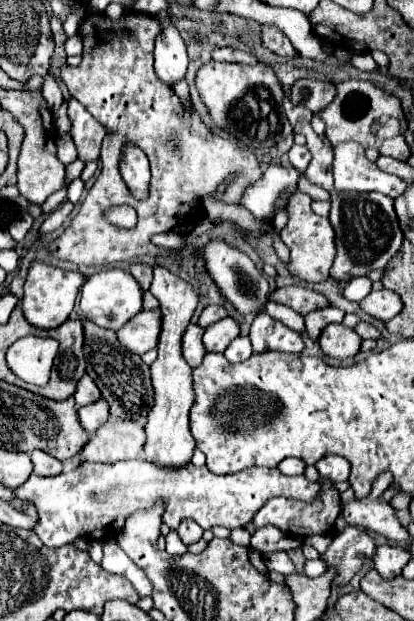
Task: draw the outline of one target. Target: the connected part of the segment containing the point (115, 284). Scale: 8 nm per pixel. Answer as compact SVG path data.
M112 268L112 270L104 270L104 272L90 276L86 284L82 286L80 294L82 294L80 308L84 316L96 322L98 326L104 326L110 330L120 330L134 314L142 310L142 290L138 282L130 276L130 272L122 268Z

